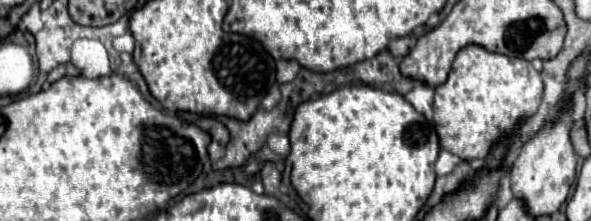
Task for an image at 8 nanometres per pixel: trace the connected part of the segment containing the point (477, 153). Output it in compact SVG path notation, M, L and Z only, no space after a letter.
M476 44L464 46L452 62L448 80L436 88L434 96L432 118L440 146L462 160L486 158L496 142L514 134L520 122L538 110L542 94L542 76L528 60L488 52Z

